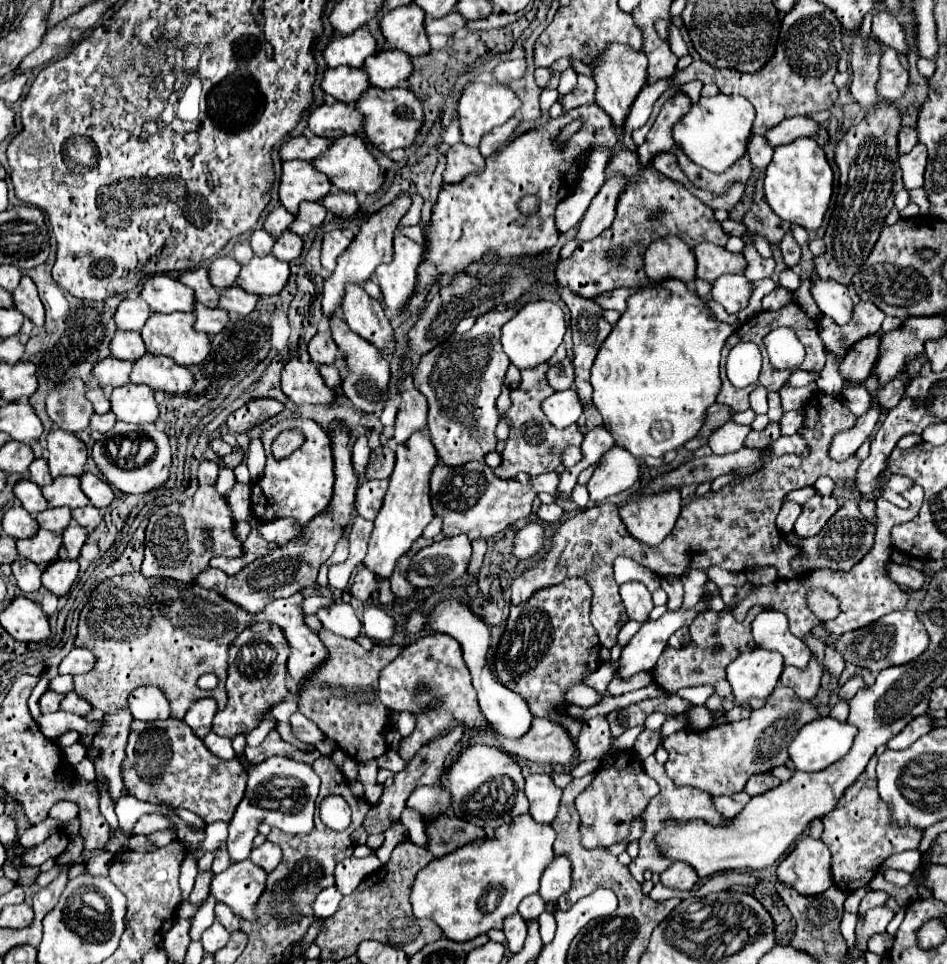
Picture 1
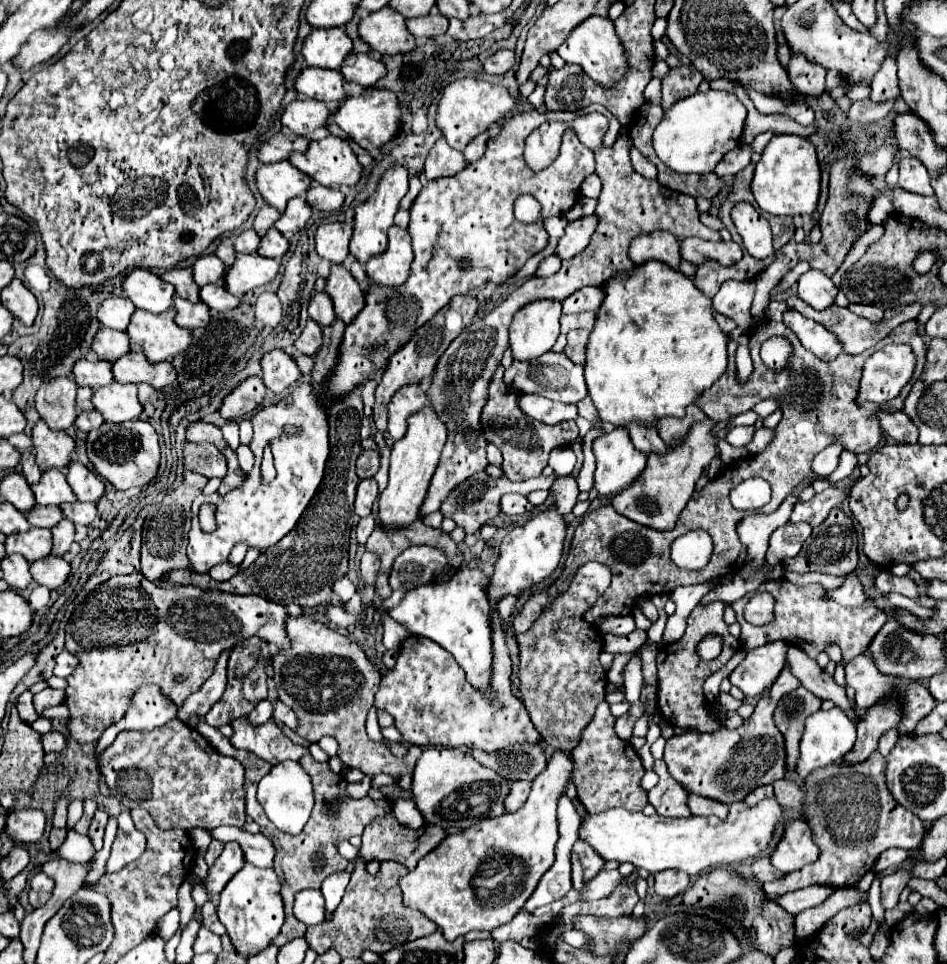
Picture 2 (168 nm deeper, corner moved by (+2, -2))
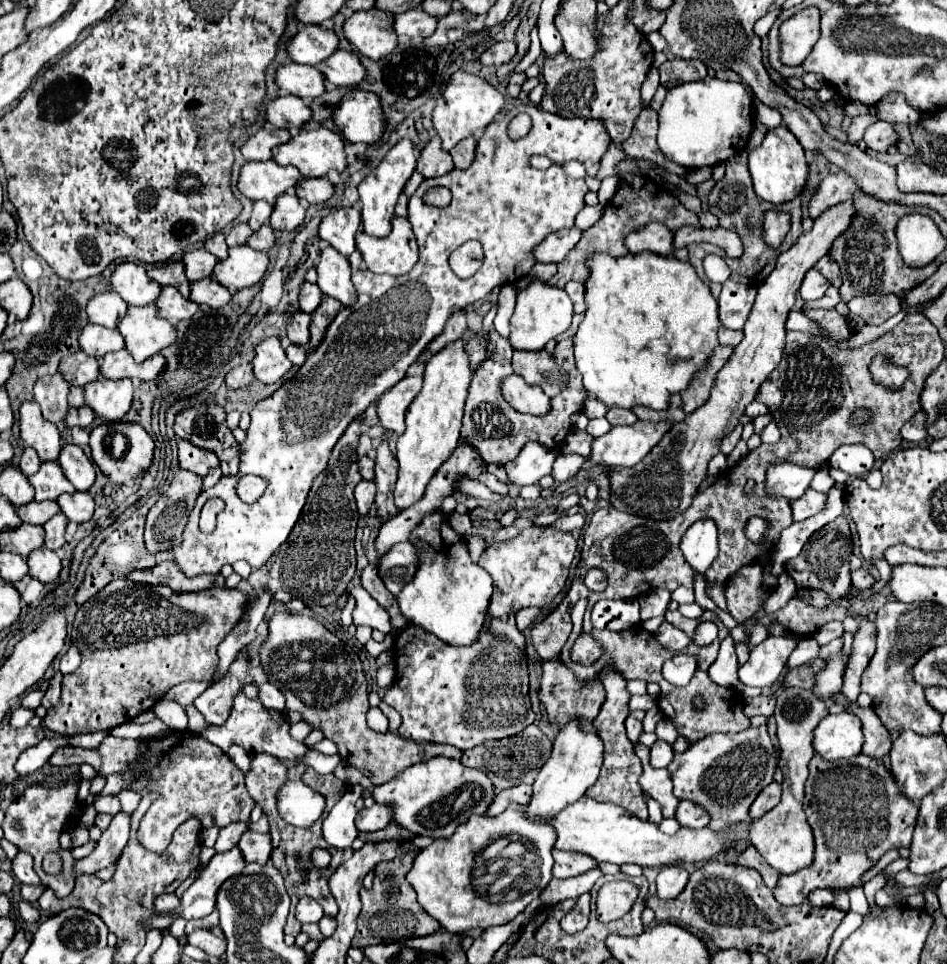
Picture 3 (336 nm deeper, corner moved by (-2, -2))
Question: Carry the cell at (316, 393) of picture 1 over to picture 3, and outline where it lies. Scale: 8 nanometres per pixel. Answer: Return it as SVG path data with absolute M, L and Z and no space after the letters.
M263 337L255 345L253 357L253 373L261 383L277 383L289 369L291 361L287 359L277 337Z

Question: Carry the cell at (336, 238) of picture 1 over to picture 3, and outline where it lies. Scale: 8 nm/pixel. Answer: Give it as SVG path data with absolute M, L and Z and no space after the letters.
M355 207L329 213L319 225L319 237L349 257L355 251L355 233L361 227L361 213Z

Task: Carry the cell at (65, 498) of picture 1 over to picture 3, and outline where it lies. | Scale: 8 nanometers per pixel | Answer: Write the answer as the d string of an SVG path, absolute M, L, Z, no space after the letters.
M43 461L39 471L29 477L29 483L35 489L35 501L57 499L61 493L75 491L75 487L67 481L57 461Z

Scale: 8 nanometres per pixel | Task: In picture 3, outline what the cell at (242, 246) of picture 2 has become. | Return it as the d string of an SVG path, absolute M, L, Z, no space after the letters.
M239 223L239 225L235 225L229 233L227 233L227 237L225 237L225 243L229 245L229 247L237 247L237 245L245 245L247 243L247 239L251 237L251 227L247 225L247 223Z

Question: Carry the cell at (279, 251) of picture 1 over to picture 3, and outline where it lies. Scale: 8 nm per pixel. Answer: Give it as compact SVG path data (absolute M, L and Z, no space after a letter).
M263 225L259 231L255 231L251 235L251 239L247 239L247 245L257 249L257 251L267 251L275 245L275 233L269 225Z

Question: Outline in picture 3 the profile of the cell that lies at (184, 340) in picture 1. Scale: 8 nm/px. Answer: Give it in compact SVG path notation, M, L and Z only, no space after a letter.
M155 305L129 307L119 321L117 331L123 335L125 349L137 363L149 359L177 339L175 327L167 319L157 317Z

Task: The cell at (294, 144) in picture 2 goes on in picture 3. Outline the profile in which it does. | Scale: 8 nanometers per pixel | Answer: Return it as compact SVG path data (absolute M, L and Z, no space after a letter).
M259 129L255 135L251 135L247 141L241 143L241 153L247 161L267 161L271 159L271 149L287 143L291 139L291 133L287 129Z

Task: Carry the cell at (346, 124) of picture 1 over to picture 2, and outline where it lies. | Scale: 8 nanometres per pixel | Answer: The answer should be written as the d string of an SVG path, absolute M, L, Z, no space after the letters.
M299 99L291 103L285 113L281 115L281 123L289 127L297 135L307 135L319 127L327 127L331 111L325 103L313 99Z

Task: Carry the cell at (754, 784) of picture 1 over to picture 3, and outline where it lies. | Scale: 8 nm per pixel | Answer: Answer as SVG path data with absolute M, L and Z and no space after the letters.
M771 783L771 785L767 785L759 795L757 795L757 799L755 799L755 803L751 805L751 819L759 819L761 815L765 815L767 811L771 811L777 803L779 803L779 799L781 799L781 785L779 783Z

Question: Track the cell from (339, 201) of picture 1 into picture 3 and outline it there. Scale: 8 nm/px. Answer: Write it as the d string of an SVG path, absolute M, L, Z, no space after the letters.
M299 179L295 185L295 195L305 203L323 203L333 195L333 185L323 179Z

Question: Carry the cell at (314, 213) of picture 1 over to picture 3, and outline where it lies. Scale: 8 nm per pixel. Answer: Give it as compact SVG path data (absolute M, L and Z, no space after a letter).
M287 191L275 199L269 225L277 231L295 231L305 219L305 207L299 203L295 191Z

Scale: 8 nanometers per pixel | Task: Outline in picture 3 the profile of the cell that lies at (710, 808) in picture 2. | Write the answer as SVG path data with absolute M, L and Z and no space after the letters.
M689 801L679 803L679 809L675 811L675 819L679 821L681 827L691 827L691 829L703 829L709 823L707 811Z

